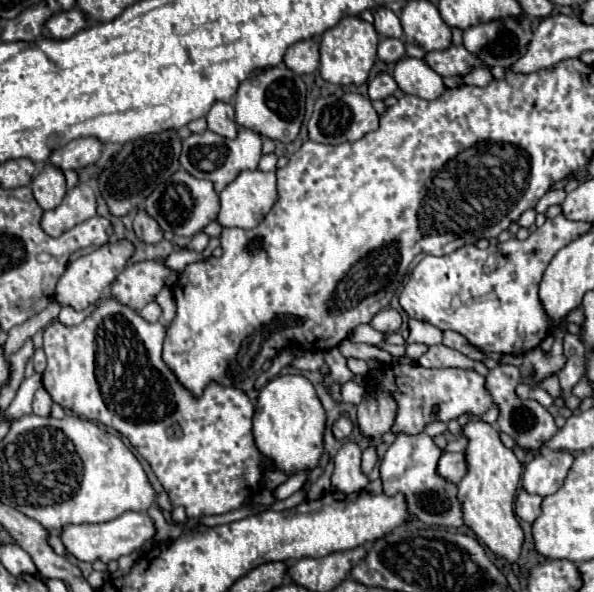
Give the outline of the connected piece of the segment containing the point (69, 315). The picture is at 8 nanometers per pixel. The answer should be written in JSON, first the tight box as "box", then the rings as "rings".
{"box":[59,304,97,326],"rings":[[[91,304],[89,308],[85,308],[85,310],[81,310],[81,312],[77,312],[77,310],[71,310],[71,308],[61,308],[61,314],[59,314],[59,322],[63,324],[63,326],[77,326],[77,324],[81,324],[93,310],[95,310],[97,306],[95,304]]]}

